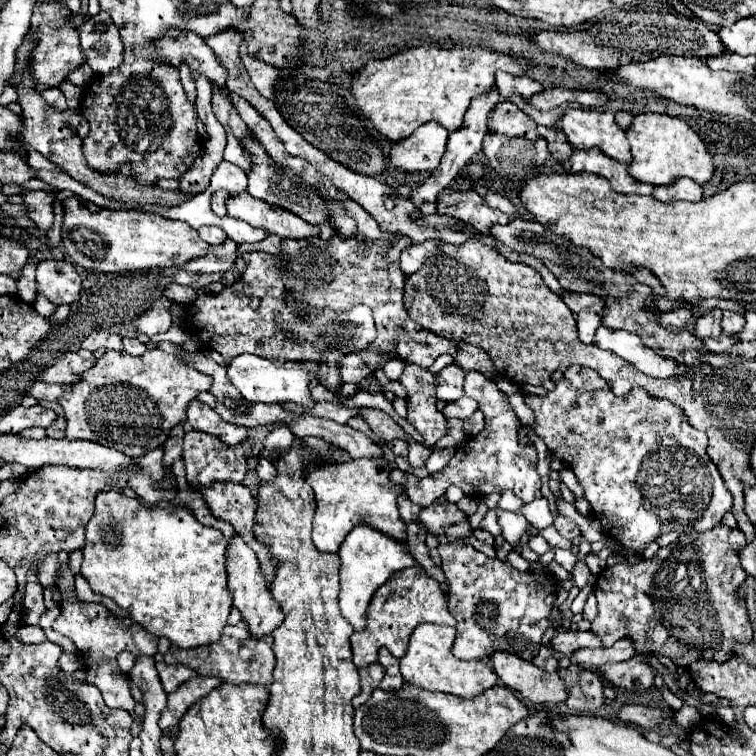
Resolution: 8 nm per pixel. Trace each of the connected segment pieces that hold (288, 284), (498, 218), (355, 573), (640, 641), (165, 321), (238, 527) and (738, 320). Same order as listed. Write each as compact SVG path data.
M337 233L329 241L317 237L309 241L283 239L281 243L279 259L285 291L305 303L309 313L317 313L325 307L347 311L355 305L369 305L375 315L375 325L381 329L381 333L385 333L379 335L385 337L385 353L371 353L371 349L365 349L343 355L343 361L337 365L343 383L359 383L365 377L373 375L375 369L385 359L393 357L395 351L399 359L429 367L439 355L455 353L457 349L457 343L451 339L443 339L441 335L413 323L405 311L405 273L399 267L399 255L409 243L411 241L407 237L401 237L395 245L387 241L359 243L355 237L341 239Z
M475 191L441 193L437 197L437 215L451 215L463 223L471 223L477 231L489 233L495 223L507 223L509 217L497 209L487 207Z
M359 523L349 531L345 541L339 547L339 561L341 561L341 593L339 593L339 607L341 615L355 627L355 631L365 629L365 611L369 607L371 597L375 591L397 571L415 565L417 561L407 551L405 543L377 531L369 523Z
M723 523L705 531L681 535L675 543L661 547L653 559L641 559L637 563L619 561L613 567L603 569L595 583L597 617L595 635L603 647L611 647L617 639L633 639L637 653L663 653L677 665L687 667L697 659L711 659L723 663L733 655L733 643L751 643L753 629L745 605L735 599L737 587L745 581L747 573L739 563L737 551L745 545L741 529L731 529Z
M161 297L161 299L155 299L153 307L141 315L137 329L139 329L139 333L151 337L155 333L163 333L167 329L167 325L171 325L171 313L167 307L167 299Z
M213 483L211 487L201 487L199 489L211 509L211 513L217 519L229 521L235 529L235 533L239 533L245 543L255 551L255 555L259 557L261 563L261 571L265 575L265 581L271 583L273 581L273 557L269 553L269 549L261 543L257 543L255 535L253 535L253 519L255 519L255 511L257 511L257 501L251 495L249 487L245 487L243 483Z
M723 311L723 335L737 335L741 333L741 327L745 325L743 315L739 313L731 313L731 311Z

